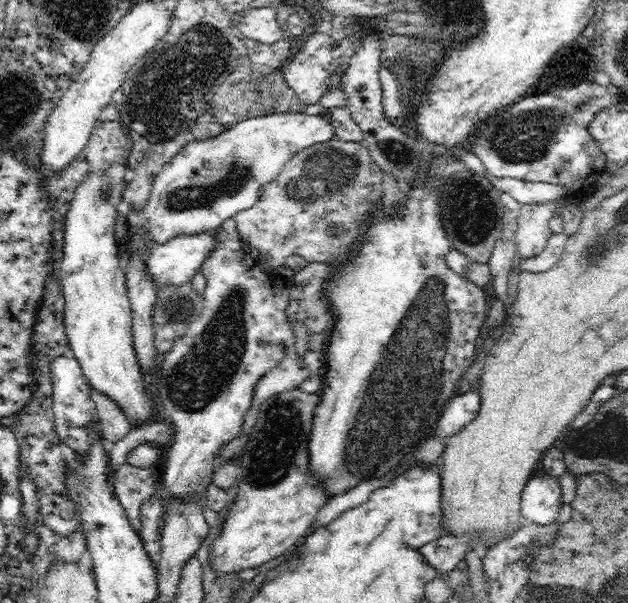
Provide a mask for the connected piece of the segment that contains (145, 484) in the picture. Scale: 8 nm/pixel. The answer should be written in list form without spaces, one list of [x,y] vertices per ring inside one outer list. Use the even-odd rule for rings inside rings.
[[[124,462],[113,474],[114,496],[126,509],[132,528],[139,534],[143,502],[159,494],[159,479],[151,468],[138,468]]]

